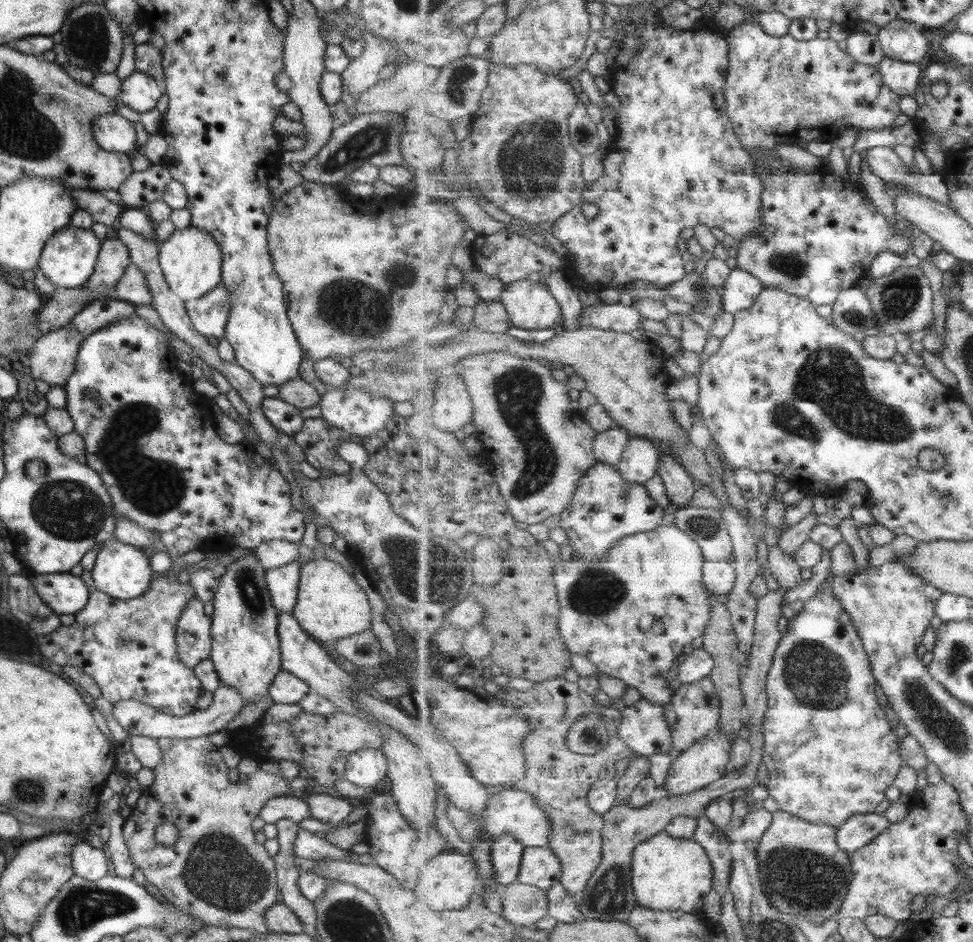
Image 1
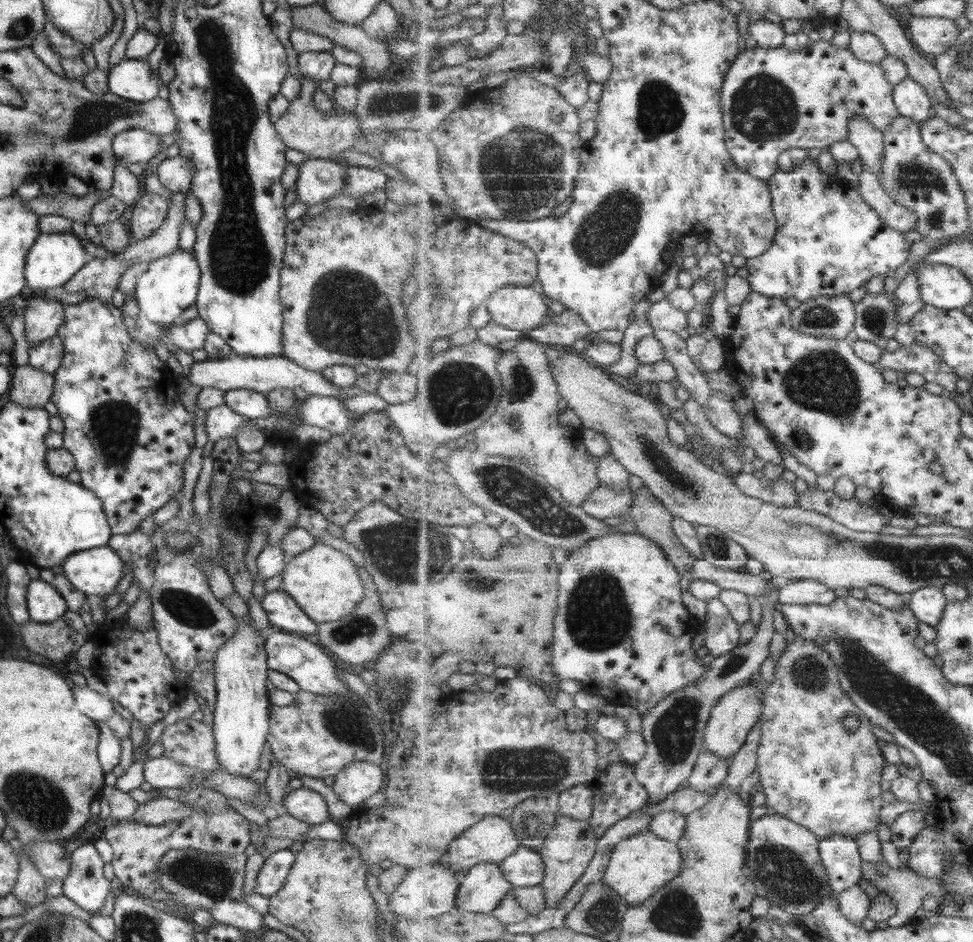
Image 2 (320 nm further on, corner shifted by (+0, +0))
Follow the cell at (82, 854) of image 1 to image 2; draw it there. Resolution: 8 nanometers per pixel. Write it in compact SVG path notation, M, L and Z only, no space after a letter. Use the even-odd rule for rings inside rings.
M93 841L76 847L70 855L70 871L62 880L62 895L66 896L75 904L85 910L96 914L97 910L105 904L105 898L109 894L109 881L103 877L101 868L103 862L93 847Z

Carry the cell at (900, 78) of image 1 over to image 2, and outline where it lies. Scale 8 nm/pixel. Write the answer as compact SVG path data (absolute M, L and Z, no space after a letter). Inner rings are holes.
M909 76L894 87L893 99L899 115L917 123L929 121L931 109L935 106L935 102L927 94L925 86Z

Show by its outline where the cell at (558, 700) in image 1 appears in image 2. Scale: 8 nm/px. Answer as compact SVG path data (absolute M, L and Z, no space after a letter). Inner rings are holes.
M556 813L555 824L538 849L546 866L545 878L540 885L545 893L547 909L557 907L564 900L564 896L585 874L595 856L599 841L589 820L577 820L566 814Z

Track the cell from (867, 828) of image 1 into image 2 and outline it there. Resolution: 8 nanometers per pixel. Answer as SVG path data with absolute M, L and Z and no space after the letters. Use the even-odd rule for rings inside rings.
M839 834L820 840L820 855L835 892L860 884L864 860L855 838Z

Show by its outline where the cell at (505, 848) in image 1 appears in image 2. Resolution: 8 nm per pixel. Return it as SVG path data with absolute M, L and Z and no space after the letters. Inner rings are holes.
M480 863L462 876L456 907L489 914L501 904L513 887L514 884L504 877L500 863Z

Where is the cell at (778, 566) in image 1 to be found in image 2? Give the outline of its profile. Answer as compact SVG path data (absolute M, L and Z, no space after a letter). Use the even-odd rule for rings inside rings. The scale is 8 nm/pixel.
M814 579L784 581L776 593L777 602L783 604L811 603L829 605L837 600L835 592Z

